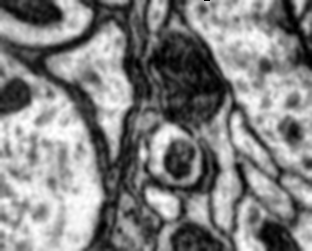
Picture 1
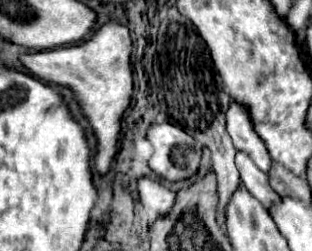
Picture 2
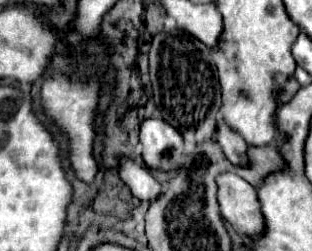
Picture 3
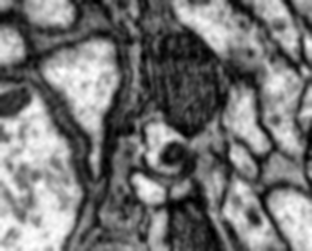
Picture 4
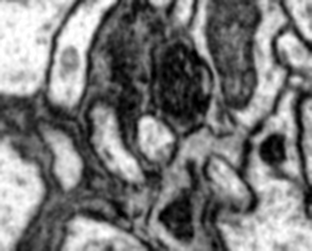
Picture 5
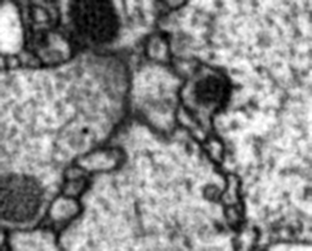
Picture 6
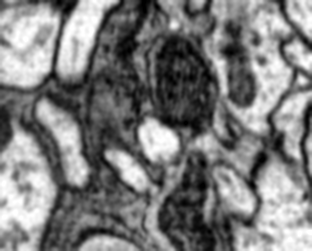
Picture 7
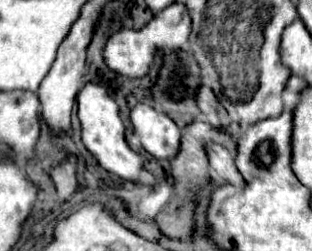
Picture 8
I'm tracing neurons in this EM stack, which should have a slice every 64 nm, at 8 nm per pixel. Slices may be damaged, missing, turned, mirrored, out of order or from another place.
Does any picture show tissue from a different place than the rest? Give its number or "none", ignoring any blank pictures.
6

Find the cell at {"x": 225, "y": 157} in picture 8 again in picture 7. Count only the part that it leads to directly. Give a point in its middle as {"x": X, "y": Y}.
{"x": 239, "y": 199}

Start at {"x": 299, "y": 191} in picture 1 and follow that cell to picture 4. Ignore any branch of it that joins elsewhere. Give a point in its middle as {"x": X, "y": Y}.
{"x": 278, "y": 169}

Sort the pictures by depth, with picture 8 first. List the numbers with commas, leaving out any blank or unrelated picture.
8, 5, 7, 3, 4, 2, 1

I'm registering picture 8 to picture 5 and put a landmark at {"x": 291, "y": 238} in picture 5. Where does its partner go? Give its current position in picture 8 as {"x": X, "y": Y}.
{"x": 296, "y": 236}

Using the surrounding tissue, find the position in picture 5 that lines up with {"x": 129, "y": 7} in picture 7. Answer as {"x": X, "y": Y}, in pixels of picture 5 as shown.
{"x": 127, "y": 10}

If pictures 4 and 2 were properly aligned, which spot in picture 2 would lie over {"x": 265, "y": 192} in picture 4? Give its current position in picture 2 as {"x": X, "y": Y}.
{"x": 263, "y": 195}

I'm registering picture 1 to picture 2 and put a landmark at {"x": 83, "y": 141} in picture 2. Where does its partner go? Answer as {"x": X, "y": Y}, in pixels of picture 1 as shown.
{"x": 83, "y": 142}

